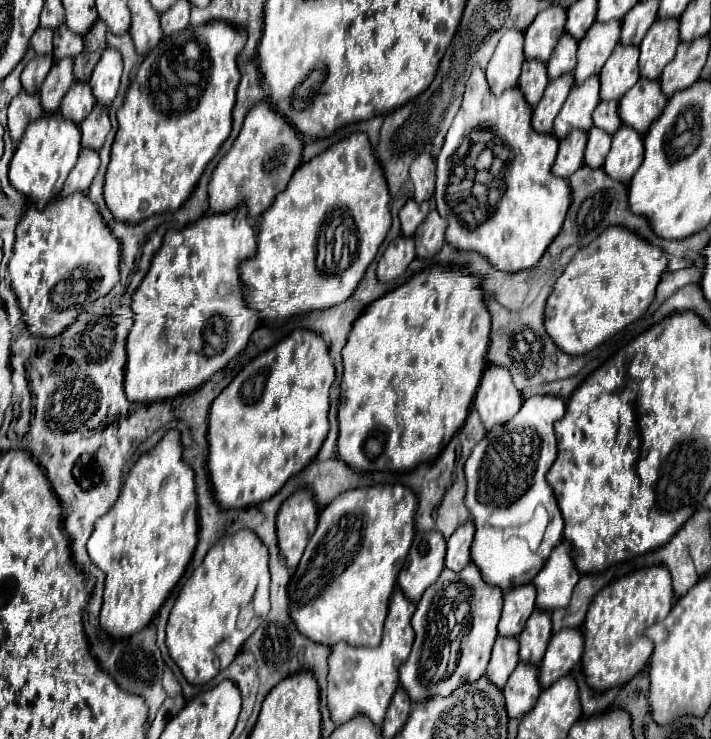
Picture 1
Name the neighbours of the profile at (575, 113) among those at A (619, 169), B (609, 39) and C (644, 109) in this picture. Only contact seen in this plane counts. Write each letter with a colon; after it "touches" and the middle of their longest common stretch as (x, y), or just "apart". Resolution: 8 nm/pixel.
A: apart
B: touches (586, 79)
C: apart

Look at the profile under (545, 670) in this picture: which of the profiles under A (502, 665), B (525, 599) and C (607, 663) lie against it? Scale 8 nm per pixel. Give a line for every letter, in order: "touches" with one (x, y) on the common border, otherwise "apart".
A: apart
B: apart
C: touches (584, 646)

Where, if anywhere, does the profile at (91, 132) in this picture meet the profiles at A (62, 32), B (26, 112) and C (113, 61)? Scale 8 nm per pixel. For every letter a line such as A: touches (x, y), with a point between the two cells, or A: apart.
A: apart
B: apart
C: touches (102, 105)

